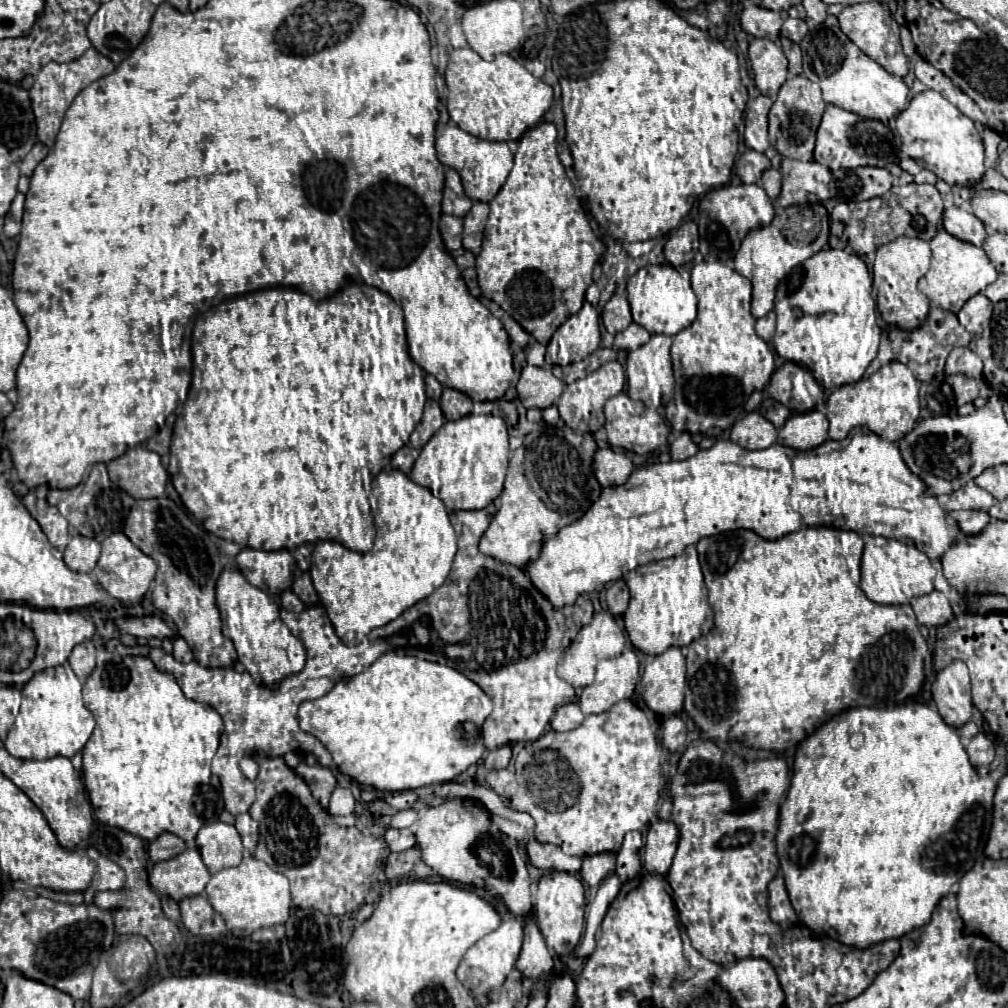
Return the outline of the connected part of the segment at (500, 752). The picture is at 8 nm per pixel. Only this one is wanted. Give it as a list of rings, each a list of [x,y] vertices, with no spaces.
[[[498,747],[494,751],[488,751],[488,755],[486,755],[484,761],[494,761],[494,769],[500,769],[500,767],[508,765],[510,755],[512,755],[510,747]]]

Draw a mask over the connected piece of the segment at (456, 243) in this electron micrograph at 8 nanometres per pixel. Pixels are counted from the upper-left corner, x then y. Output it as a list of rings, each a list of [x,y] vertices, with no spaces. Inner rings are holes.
[[[442,215],[440,231],[442,231],[442,239],[444,239],[444,245],[448,251],[462,249],[462,219],[460,217]]]

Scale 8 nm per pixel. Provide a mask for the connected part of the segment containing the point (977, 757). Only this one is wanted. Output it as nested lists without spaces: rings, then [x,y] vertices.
[[[984,733],[974,735],[966,741],[966,753],[974,767],[988,767],[994,761],[992,741]]]

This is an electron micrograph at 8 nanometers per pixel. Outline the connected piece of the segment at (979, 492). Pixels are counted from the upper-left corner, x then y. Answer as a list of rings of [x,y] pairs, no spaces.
[[[970,481],[964,487],[960,487],[958,491],[952,491],[948,495],[948,501],[944,503],[944,507],[946,507],[948,513],[960,511],[960,509],[980,509],[980,511],[988,511],[994,503],[996,503],[996,499],[988,491],[980,489],[978,485],[974,485]]]

